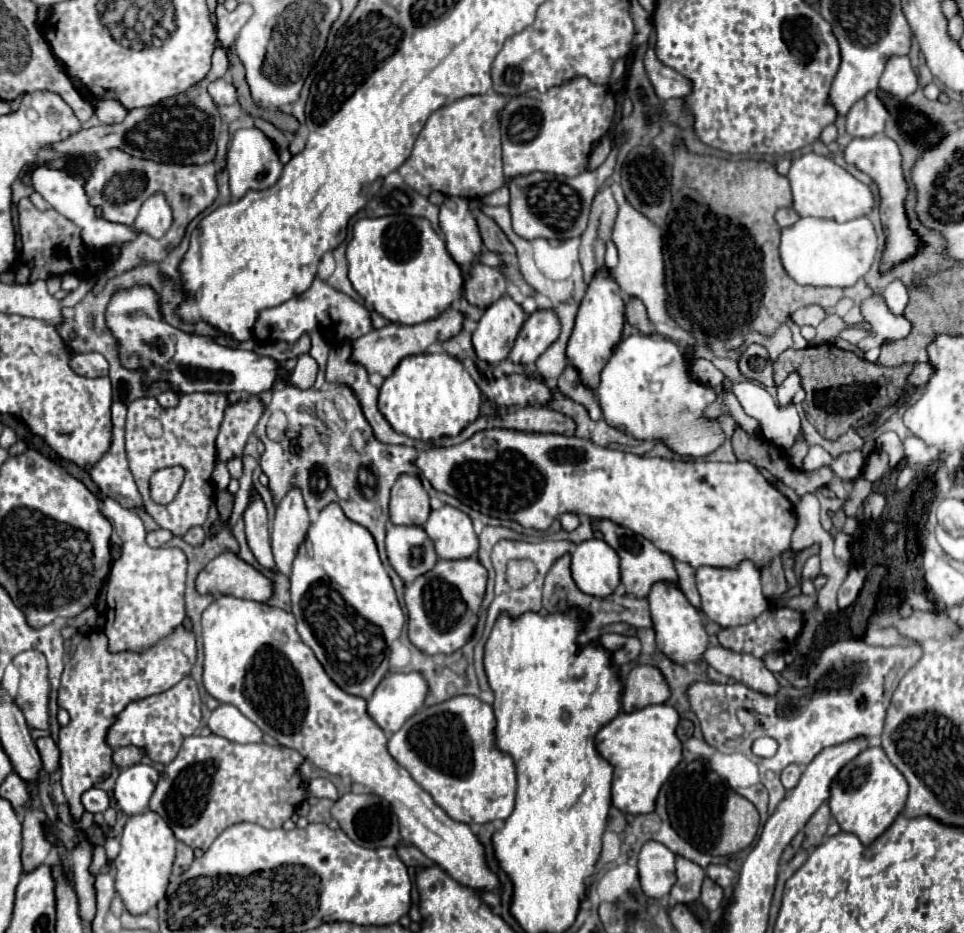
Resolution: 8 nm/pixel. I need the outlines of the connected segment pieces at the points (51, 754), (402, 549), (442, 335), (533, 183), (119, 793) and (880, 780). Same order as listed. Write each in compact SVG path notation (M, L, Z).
M41 737L37 739L37 749L43 761L43 769L47 773L53 773L59 769L59 747L55 745L55 741L51 737Z
M393 525L387 531L385 545L391 567L405 583L411 583L411 579L423 575L423 571L429 571L437 563L437 553L423 527Z
M447 309L443 315L439 315L433 321L427 323L419 323L419 325L387 325L383 329L373 329L367 335L359 337L357 341L353 341L353 355L351 361L363 363L367 367L369 373L377 371L383 377L389 377L393 373L393 369L399 365L399 361L403 357L409 355L417 355L417 353L425 353L427 347L431 347L433 343L443 343L447 339L451 339L453 335L457 335L463 329L463 315L457 309Z
M625 133L617 135L617 145L605 159L605 163L595 169L595 171L585 171L577 177L565 177L565 175L549 175L549 173L531 173L527 177L515 177L509 181L511 189L511 217L513 217L513 229L519 237L523 239L571 239L571 237L581 237L581 233L587 227L587 217L589 217L589 207L591 201L597 193L597 189L605 183L605 179L613 173L619 143L623 141Z
M137 763L123 769L121 775L117 777L117 785L113 791L119 809L127 815L139 815L147 811L157 779L159 779L157 769L145 763Z
M869 747L847 763L831 783L831 813L841 831L851 831L861 843L873 843L903 811L907 801L907 781L887 759L881 747Z

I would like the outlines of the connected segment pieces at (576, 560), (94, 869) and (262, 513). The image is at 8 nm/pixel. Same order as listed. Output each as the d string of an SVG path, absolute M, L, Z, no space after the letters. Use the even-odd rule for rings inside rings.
M589 539L577 545L571 559L571 573L577 587L593 597L607 597L621 585L619 557L601 539Z
M97 845L95 847L95 853L93 853L93 863L91 863L91 873L93 875L97 875L99 873L99 869L105 865L105 847L101 847L101 845Z
M251 487L251 501L245 509L245 533L249 547L257 561L265 569L275 569L275 561L271 555L271 543L269 543L269 525L267 525L267 509L261 499L261 495Z

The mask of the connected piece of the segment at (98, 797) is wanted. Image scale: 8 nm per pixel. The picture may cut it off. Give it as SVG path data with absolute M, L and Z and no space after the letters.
M97 787L85 791L81 801L89 813L103 813L109 807L109 795Z

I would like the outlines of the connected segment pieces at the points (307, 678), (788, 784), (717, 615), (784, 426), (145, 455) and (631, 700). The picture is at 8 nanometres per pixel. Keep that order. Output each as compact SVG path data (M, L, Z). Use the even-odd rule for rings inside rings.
M223 595L203 611L203 647L203 685L211 697L219 699L219 703L235 705L263 733L271 735L285 747L297 749L317 769L329 775L351 777L353 783L363 785L377 797L385 799L399 819L403 841L413 843L417 849L421 849L427 859L443 867L447 875L453 877L457 883L481 893L501 887L499 877L487 865L485 847L471 831L471 827L467 823L453 821L439 805L435 805L431 795L411 779L407 769L395 763L395 759L387 751L387 737L383 729L367 713L367 701L345 693L331 681L313 651L299 639L293 613L257 601Z
M789 765L781 773L781 783L783 783L785 789L793 789L795 783L799 781L799 777L801 777L801 769L797 765Z
M743 561L737 569L717 569L717 567L699 567L697 569L697 589L701 595L701 613L721 625L737 627L747 625L769 609L767 597L761 593L761 573L751 561Z
M743 381L733 385L733 393L743 405L745 413L755 417L761 423L763 437L789 451L801 431L801 419L797 415L795 405L789 405L785 409L779 409L775 399L767 393L765 387L761 387L755 381Z
M193 393L179 395L177 407L163 409L155 397L143 397L129 403L127 413L127 459L135 477L139 493L143 497L145 511L157 521L160 528L174 535L185 535L191 527L207 521L209 507L215 499L215 485L211 473L215 467L215 437L223 421L223 413L229 405L227 393ZM165 467L183 467L185 483L179 487L175 499L167 505L159 505L149 495L149 477Z
M635 665L625 679L623 693L623 711L631 713L647 705L665 703L671 697L669 685L663 673L653 665Z

